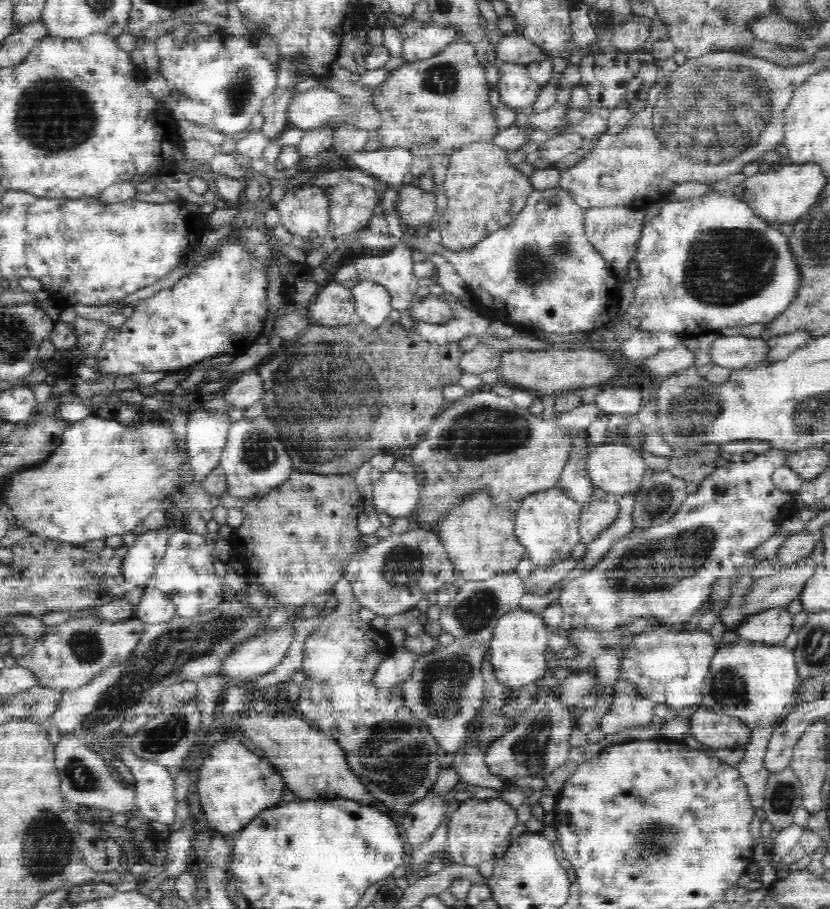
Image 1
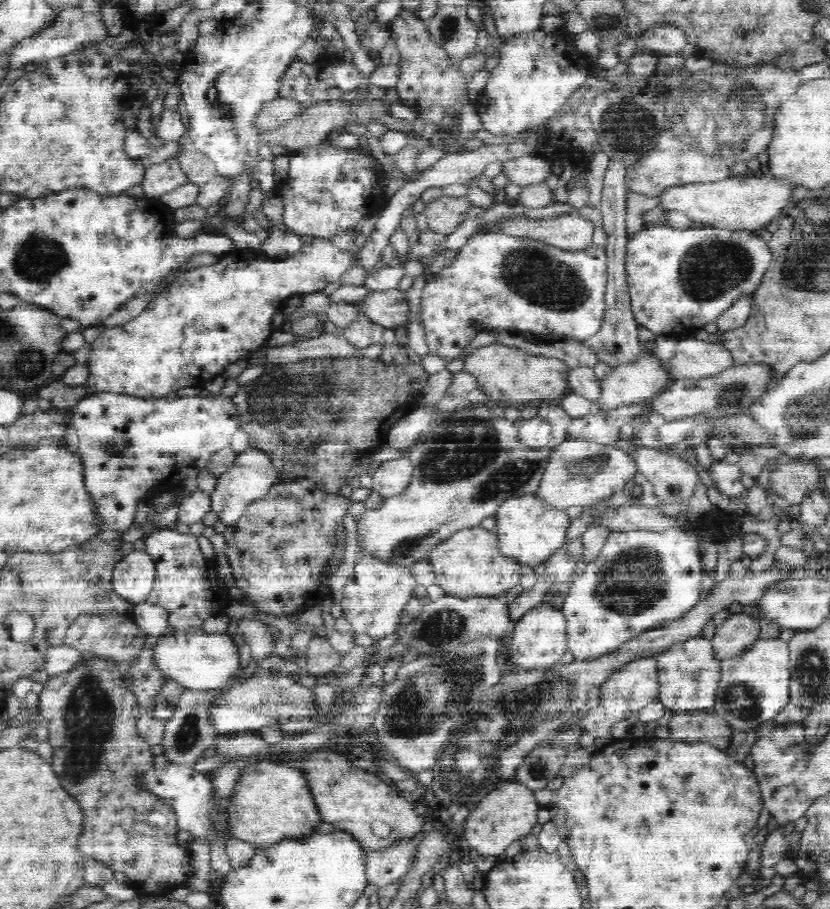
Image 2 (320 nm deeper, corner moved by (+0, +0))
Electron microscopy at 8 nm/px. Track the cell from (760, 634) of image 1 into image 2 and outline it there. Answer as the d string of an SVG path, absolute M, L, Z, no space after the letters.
M746 612L731 613L722 624L716 626L713 642L720 660L740 654L764 634L760 633L760 617Z

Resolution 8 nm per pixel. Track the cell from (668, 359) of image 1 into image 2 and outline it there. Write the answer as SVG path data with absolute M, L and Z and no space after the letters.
M646 344L646 350L642 346L642 351L638 352L638 356L634 360L618 365L606 378L601 380L602 396L597 408L613 408L624 406L624 404L636 404L640 400L654 397L672 382L671 373L664 368L662 360L656 356L654 349L648 349L648 345Z

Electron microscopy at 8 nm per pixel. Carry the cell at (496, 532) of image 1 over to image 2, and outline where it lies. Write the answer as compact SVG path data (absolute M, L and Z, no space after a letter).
M479 526L465 527L440 542L430 553L428 561L436 575L436 583L444 589L445 595L469 598L473 595L498 596L521 582L521 563L500 551L499 535Z

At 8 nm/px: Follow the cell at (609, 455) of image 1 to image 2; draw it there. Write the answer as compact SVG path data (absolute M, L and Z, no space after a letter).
M565 439L553 446L554 454L546 464L543 481L536 494L552 508L564 508L570 519L577 518L584 506L626 492L626 484L640 471L632 454L614 445L599 445L584 440Z

